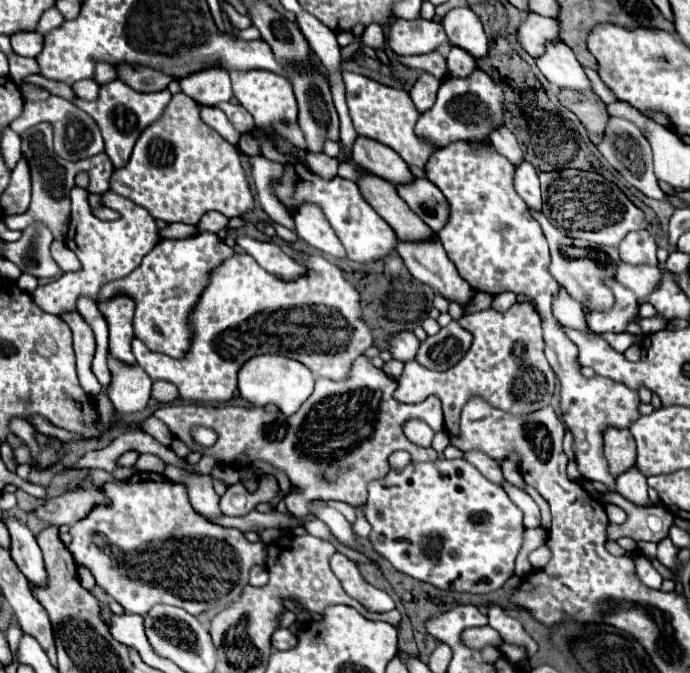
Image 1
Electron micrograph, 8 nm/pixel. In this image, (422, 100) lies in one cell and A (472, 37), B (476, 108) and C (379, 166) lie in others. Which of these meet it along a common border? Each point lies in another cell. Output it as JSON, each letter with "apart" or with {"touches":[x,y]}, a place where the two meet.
{"A":"apart","B":{"touches":[435,99]},"C":"apart"}

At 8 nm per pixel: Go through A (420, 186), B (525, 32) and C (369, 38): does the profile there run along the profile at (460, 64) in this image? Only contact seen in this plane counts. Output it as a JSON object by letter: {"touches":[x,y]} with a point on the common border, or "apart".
{"A":"apart","B":"apart","C":"apart"}

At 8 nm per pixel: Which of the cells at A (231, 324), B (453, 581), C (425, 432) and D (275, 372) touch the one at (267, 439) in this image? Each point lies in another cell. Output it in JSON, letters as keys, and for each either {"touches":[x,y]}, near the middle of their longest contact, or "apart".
{"A":{"touches":[345,377]},"B":{"touches":[368,486]},"C":{"touches":[409,439]},"D":{"touches":[280,409]}}

